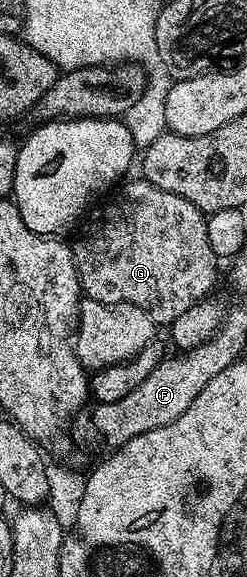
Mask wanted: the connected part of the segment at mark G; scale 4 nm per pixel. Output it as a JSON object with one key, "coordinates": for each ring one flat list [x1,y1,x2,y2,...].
{"coordinates":[[126,180,108,198,110,201,90,223,89,230,77,242,72,242,77,278,82,294,88,300,108,305,118,305,126,301,135,307,143,307,143,311,151,315,158,327,168,327,175,319,179,319,179,315,183,315,183,311,206,300,212,294,209,292,217,281,219,258,215,251,211,251,211,243,207,243,206,214,199,207,195,207,195,203,191,203,186,197,155,187,150,181,136,180]]}

